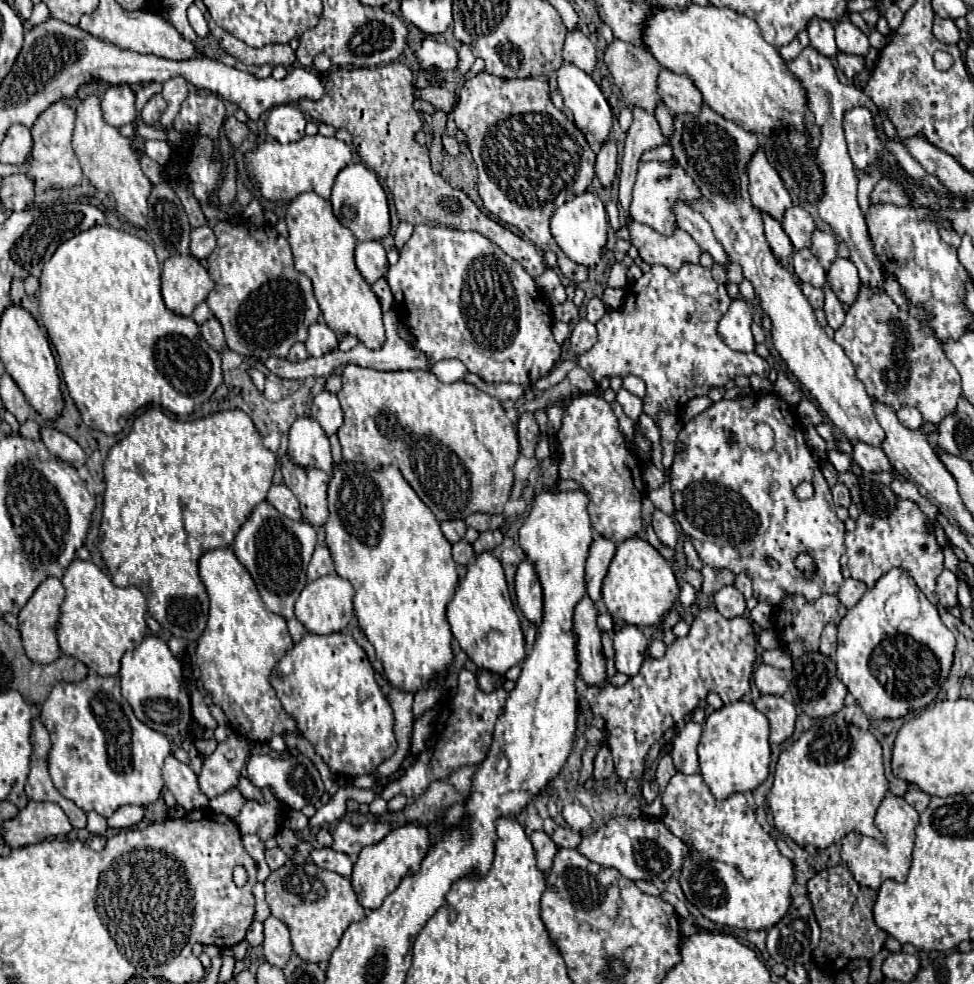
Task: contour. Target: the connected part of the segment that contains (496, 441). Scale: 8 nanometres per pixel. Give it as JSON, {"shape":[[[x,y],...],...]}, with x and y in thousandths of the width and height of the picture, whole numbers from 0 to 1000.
{"shape":[[[369,371],[354,373],[352,395],[346,403],[354,422],[346,438],[354,468],[373,468],[381,477],[406,473],[451,529],[516,519],[527,493],[527,471],[533,460],[533,448],[529,432],[518,424],[512,405],[479,387],[453,389],[443,377],[387,377]]]}

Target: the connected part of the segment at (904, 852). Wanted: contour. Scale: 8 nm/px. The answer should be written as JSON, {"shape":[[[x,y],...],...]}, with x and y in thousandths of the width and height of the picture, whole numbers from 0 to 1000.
{"shape":[[[911,806],[898,828],[898,838],[905,845],[905,853],[894,853],[884,847],[872,847],[866,851],[863,873],[870,877],[878,895],[894,903],[902,903],[905,897],[911,893],[929,897],[935,881],[935,865],[937,865],[941,836],[944,836],[944,826],[927,810]]]}

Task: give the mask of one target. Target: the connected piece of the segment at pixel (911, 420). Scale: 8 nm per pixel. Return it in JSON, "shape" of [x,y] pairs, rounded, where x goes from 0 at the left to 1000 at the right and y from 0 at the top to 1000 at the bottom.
{"shape":[[[925,414],[921,418],[921,424],[931,436],[944,436],[948,432],[948,424],[939,414]]]}

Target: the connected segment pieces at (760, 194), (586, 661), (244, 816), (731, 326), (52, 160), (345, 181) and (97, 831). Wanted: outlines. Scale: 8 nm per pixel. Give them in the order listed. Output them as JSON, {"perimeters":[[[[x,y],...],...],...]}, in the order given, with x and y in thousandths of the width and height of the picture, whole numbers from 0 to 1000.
{"perimeters":[[[[777,151],[769,166],[769,196],[773,208],[779,210],[781,216],[792,218],[796,225],[804,225],[806,212],[814,208],[804,184],[787,164],[783,151]]],[[[601,605],[588,623],[588,643],[592,649],[594,686],[603,696],[617,696],[623,692],[621,668],[617,662],[617,641],[611,635],[613,619],[605,605]]],[[[270,804],[272,808],[272,818],[266,818],[264,814],[254,814],[249,818],[249,822],[245,824],[245,828],[239,832],[245,840],[245,845],[252,849],[252,847],[262,847],[268,855],[280,851],[289,836],[291,836],[291,818],[276,806],[276,804]]],[[[755,304],[738,326],[740,345],[755,357],[769,359],[775,355],[771,340],[771,316],[763,304]]],[[[59,103],[50,111],[46,111],[32,129],[36,145],[30,160],[28,178],[34,180],[38,192],[67,192],[73,188],[81,188],[85,184],[81,162],[73,149],[75,125],[77,125],[77,113],[67,103]]],[[[362,166],[350,172],[350,176],[344,182],[342,196],[340,196],[340,208],[344,221],[369,243],[369,245],[389,245],[393,243],[399,233],[399,208],[397,208],[397,198],[393,190],[387,184],[385,174],[379,174],[377,170],[371,170],[373,166]]],[[[91,826],[89,828],[89,845],[95,849],[108,849],[110,847],[110,832],[104,830],[102,826]]]]}

